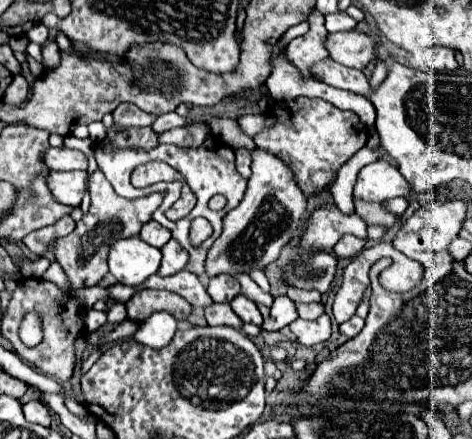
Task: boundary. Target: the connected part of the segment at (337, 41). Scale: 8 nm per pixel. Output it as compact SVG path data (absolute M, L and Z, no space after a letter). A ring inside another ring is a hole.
M356 29L330 33L326 39L326 49L334 61L354 69L364 69L368 63L378 61L376 41L368 33L360 33Z

